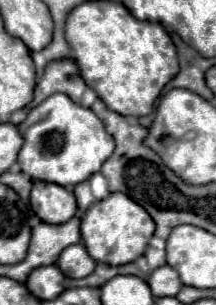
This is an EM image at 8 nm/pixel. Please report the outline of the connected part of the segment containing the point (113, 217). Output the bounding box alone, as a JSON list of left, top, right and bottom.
[81,192,155,266]

